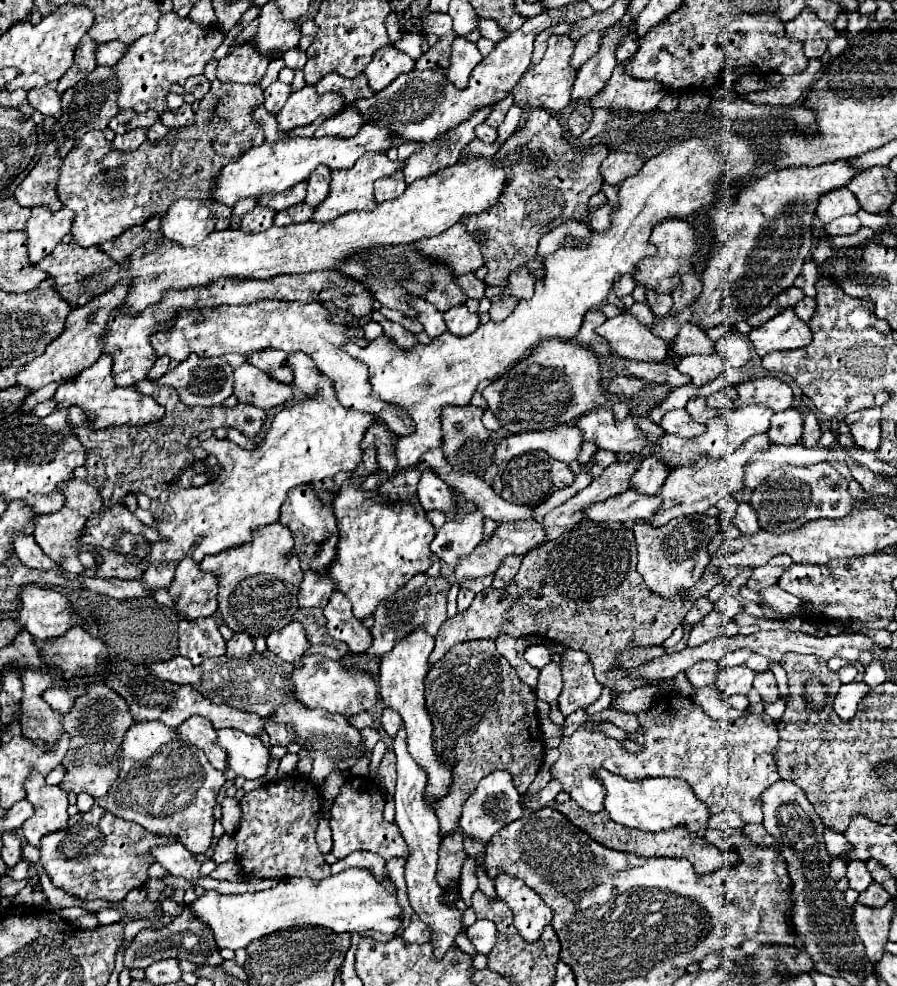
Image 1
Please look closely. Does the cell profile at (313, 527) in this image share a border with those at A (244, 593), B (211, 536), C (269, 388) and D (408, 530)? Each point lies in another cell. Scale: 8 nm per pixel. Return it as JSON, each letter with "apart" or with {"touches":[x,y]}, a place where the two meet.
{"A":{"touches":[293,544]},"B":{"touches":[286,497]},"C":"apart","D":{"touches":[338,539]}}

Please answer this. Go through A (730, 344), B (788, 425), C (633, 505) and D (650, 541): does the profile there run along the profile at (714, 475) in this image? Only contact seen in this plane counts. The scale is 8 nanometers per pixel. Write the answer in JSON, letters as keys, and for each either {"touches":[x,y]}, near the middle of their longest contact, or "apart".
{"A":"apart","B":{"touches":[769,438]},"C":{"touches":[659,508]},"D":{"touches":[673,518]}}

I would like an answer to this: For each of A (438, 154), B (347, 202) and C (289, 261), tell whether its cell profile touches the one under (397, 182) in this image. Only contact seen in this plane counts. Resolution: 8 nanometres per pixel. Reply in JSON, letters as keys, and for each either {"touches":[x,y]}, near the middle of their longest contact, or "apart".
{"A":{"touches":[404,177]},"B":{"touches":[378,179]},"C":{"touches":[394,197]}}

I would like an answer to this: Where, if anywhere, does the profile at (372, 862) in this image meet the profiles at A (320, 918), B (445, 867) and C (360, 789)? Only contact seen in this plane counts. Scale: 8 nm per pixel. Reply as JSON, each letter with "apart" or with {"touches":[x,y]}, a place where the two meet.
{"A":{"touches":[358,866]},"B":"apart","C":{"touches":[364,850]}}

